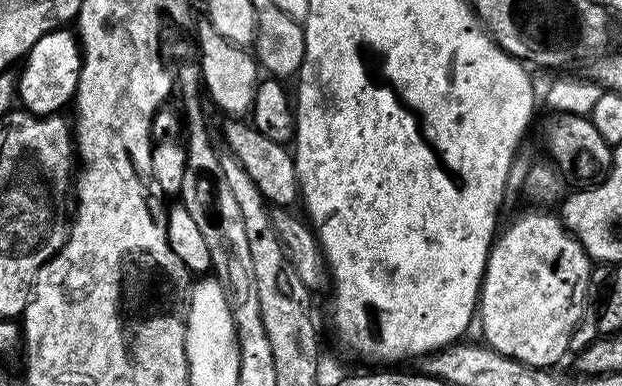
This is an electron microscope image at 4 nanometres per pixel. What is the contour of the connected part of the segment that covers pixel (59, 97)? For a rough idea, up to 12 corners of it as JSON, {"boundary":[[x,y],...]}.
{"boundary":[[67,30],[26,51],[17,98],[36,116],[74,99],[81,42]]}

